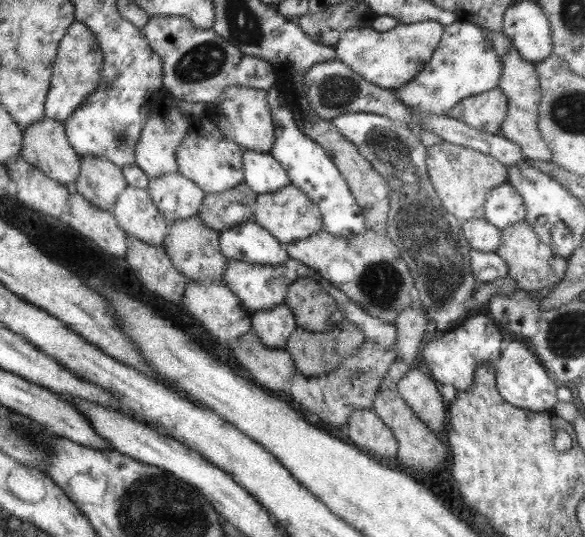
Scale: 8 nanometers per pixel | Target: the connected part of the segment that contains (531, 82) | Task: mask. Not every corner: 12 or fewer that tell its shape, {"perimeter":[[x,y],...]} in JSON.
{"perimeter":[[483,30],[494,45],[508,98],[502,137],[527,160],[550,162],[538,127],[542,92],[535,64],[504,32]]}

